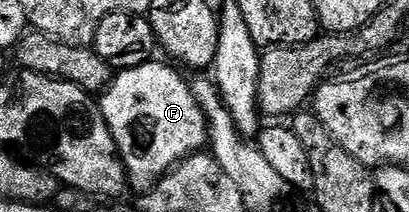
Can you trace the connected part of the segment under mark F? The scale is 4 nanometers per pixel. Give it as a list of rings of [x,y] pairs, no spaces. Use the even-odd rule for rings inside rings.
[[[155,58],[135,68],[121,69],[100,96],[102,117],[104,122],[108,122],[108,130],[112,130],[112,138],[122,156],[122,165],[126,167],[129,187],[135,188],[138,194],[151,192],[175,164],[203,151],[208,144],[206,115],[196,102],[193,87],[188,80],[186,84],[185,78],[181,76],[183,73],[177,67],[169,63],[161,64],[160,60]]]

